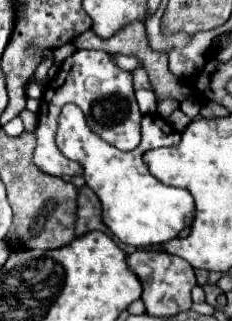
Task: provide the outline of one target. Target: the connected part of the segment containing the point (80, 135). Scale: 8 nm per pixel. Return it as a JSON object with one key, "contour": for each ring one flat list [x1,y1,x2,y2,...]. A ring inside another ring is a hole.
{"contour":[[67,104,63,110,61,110,61,116,59,116,59,130,57,130,57,146,59,150,71,158,71,160,77,160,83,164,85,168,85,184,97,194,97,198,101,200,101,206,103,206,103,224,125,244,131,244,131,246,147,246,147,244,163,244,163,242,169,242,173,238,179,236,179,232,185,228,185,226,191,226,193,218,195,218,195,202,193,202,193,196,187,192,187,190,181,190,181,188,173,188,173,186,165,186,165,184,159,184,159,180,155,176,151,176,151,172,145,168,141,156,143,152,151,150,151,148,161,148,161,146,177,146,181,140,181,134,171,126,167,124,159,114,147,114,141,118,141,144,131,150,131,152,123,152,119,148,113,148,111,144,107,144,105,140,101,140,99,136,95,136,85,124,83,124,83,112,79,110,79,106,75,104]]}

